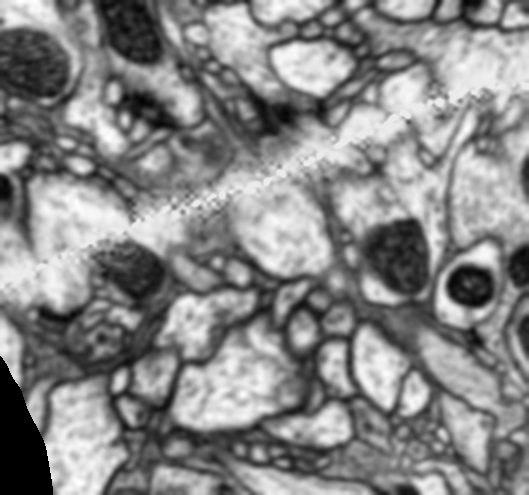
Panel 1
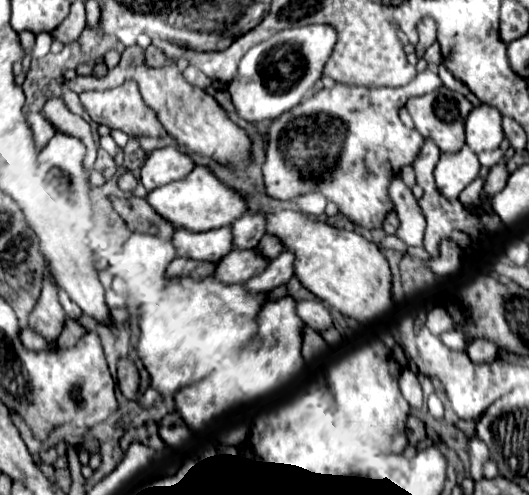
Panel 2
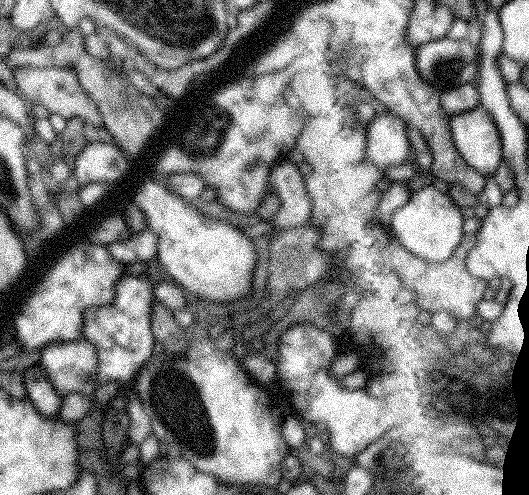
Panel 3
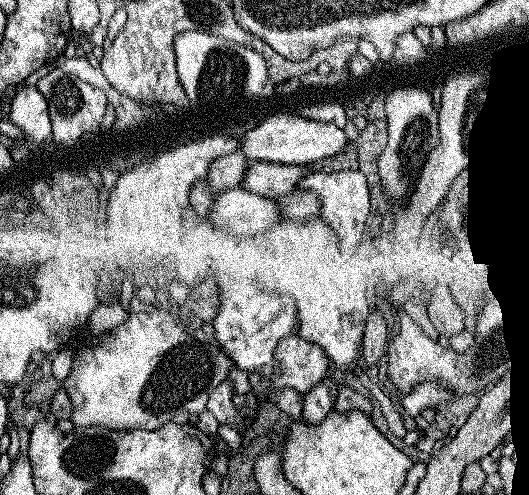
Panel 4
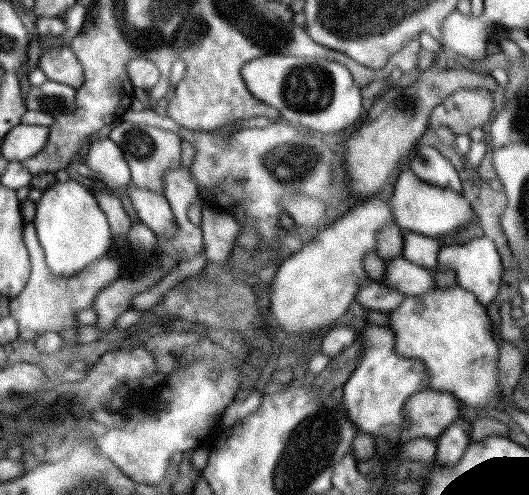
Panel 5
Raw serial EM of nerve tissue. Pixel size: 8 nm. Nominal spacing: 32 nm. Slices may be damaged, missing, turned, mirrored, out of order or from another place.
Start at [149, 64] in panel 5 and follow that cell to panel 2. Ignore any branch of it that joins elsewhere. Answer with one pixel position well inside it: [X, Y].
[425, 30]

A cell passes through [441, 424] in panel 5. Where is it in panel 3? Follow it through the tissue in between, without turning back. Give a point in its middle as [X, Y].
[70, 367]

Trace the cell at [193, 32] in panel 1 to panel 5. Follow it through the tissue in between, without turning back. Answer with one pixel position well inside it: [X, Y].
[47, 342]

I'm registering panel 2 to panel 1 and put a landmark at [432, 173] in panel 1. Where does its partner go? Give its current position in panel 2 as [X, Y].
[394, 110]

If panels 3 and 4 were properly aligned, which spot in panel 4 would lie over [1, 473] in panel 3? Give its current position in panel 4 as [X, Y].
[346, 489]

